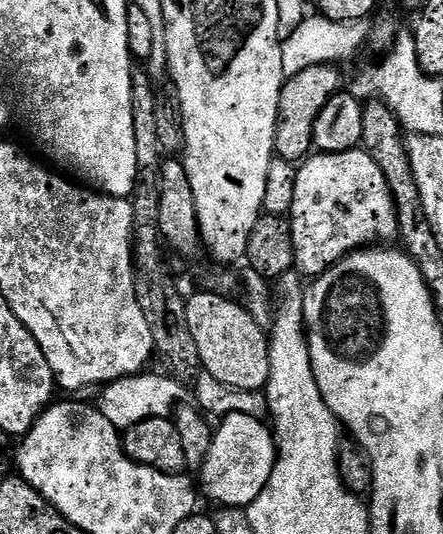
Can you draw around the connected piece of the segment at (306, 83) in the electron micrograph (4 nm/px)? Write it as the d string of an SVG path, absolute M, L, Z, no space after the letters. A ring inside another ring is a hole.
M335 64L311 66L284 81L279 93L275 125L275 152L278 157L299 164L312 153L315 145L313 124L317 124L317 116L321 116L321 108L325 108L331 97L344 89L343 78L339 75L338 69L340 67Z

